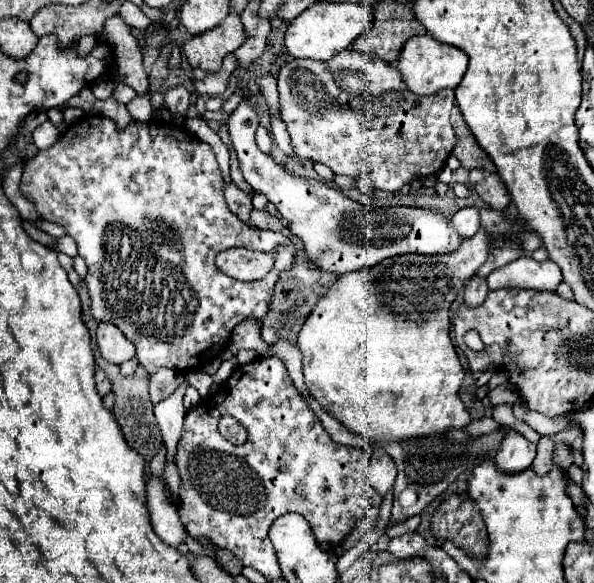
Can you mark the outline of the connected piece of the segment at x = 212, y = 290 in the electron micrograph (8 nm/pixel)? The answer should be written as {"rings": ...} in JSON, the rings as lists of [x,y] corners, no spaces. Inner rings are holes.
{"rings":[[[88,116],[88,120],[84,118],[84,122],[70,126],[54,146],[50,146],[48,150],[42,150],[34,158],[30,158],[26,162],[22,182],[20,182],[22,194],[36,206],[40,216],[44,220],[60,224],[64,228],[64,232],[76,240],[78,254],[86,260],[86,266],[88,266],[88,274],[86,274],[84,282],[86,282],[88,296],[90,296],[90,314],[96,320],[100,318],[100,320],[112,322],[114,326],[118,326],[124,332],[124,336],[134,344],[136,358],[140,360],[140,366],[144,366],[148,376],[152,376],[160,368],[170,368],[176,372],[196,370],[204,364],[204,358],[214,358],[220,352],[220,344],[228,344],[234,328],[240,322],[244,322],[248,318],[262,322],[268,312],[268,304],[272,300],[272,292],[274,292],[274,284],[278,280],[278,274],[292,266],[292,260],[296,254],[294,244],[284,234],[278,234],[272,230],[254,230],[248,224],[244,224],[240,218],[230,214],[224,194],[222,194],[224,178],[218,168],[214,150],[206,142],[200,142],[198,138],[194,138],[184,128],[172,128],[172,126],[176,126],[176,122],[166,124],[162,120],[150,120],[150,122],[130,122],[126,128],[120,130],[116,126],[116,122],[106,116]],[[234,246],[244,246],[244,248],[262,250],[262,252],[274,252],[276,256],[274,256],[272,270],[264,278],[254,280],[254,282],[240,282],[240,280],[234,280],[234,278],[222,274],[216,268],[214,258],[218,252],[222,252],[226,248],[234,248]]]}

